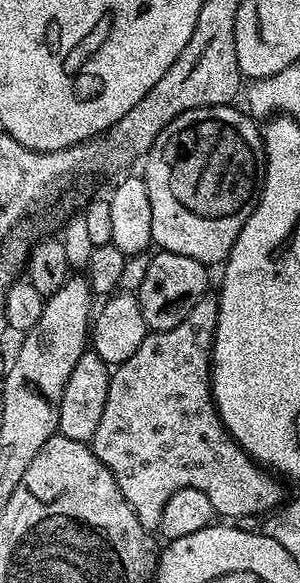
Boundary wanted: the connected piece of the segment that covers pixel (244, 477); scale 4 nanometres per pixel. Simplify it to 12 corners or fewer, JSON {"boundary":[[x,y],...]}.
{"boundary":[[216,296],[112,370],[91,448],[139,523],[225,519],[282,482],[213,404]]}

